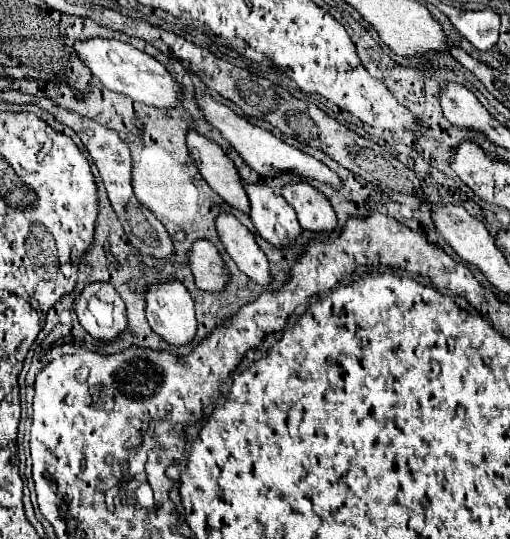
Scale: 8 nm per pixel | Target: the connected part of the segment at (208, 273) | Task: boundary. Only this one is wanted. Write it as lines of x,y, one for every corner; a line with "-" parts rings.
197,239
193,243
187,265
195,277
195,285
203,291
221,291
223,285
229,281
229,273
223,265
221,255
205,239

